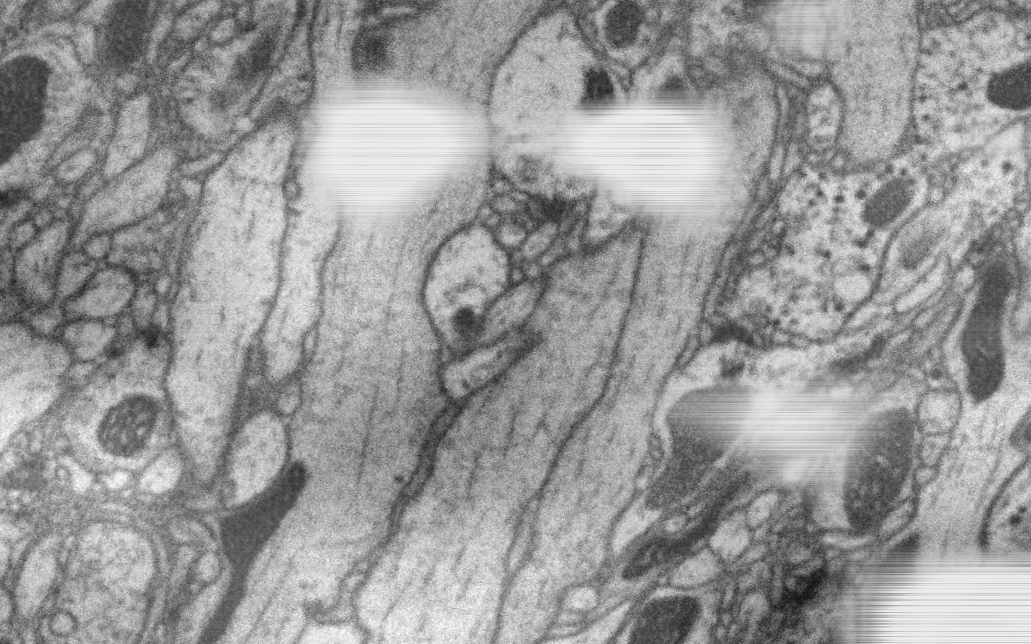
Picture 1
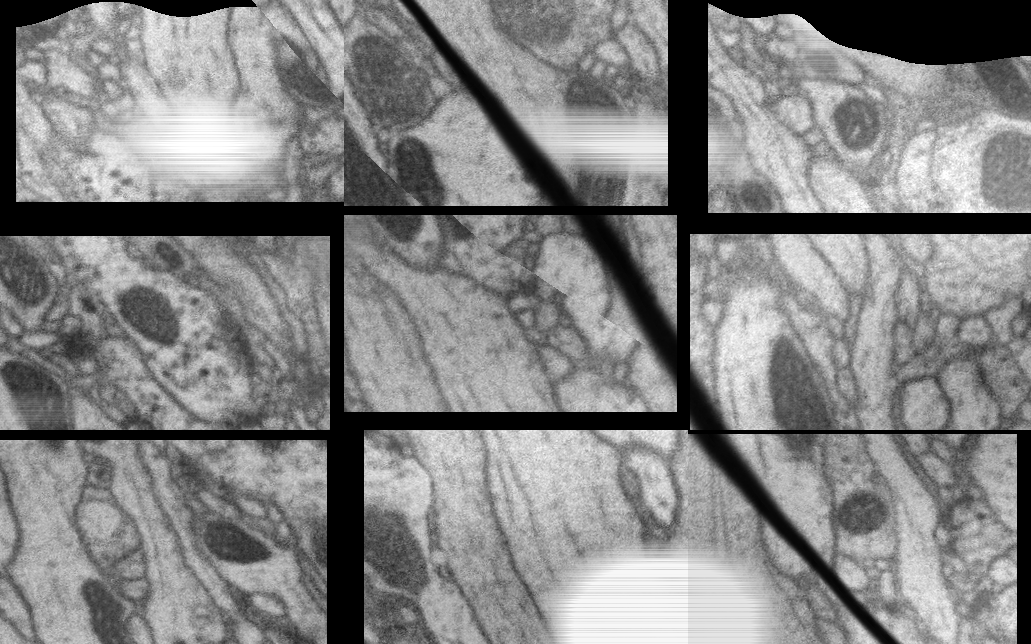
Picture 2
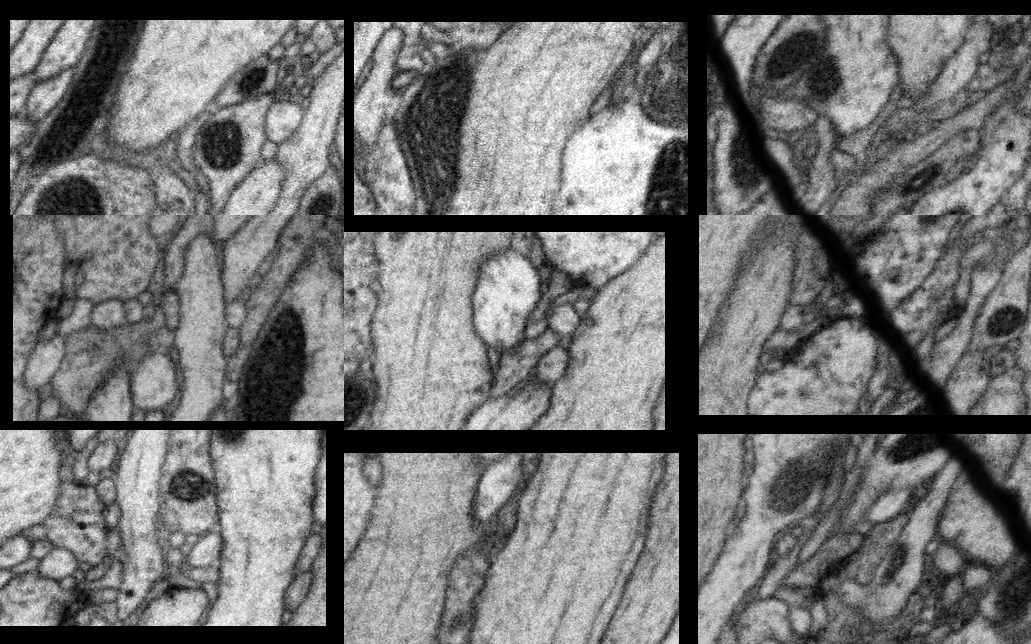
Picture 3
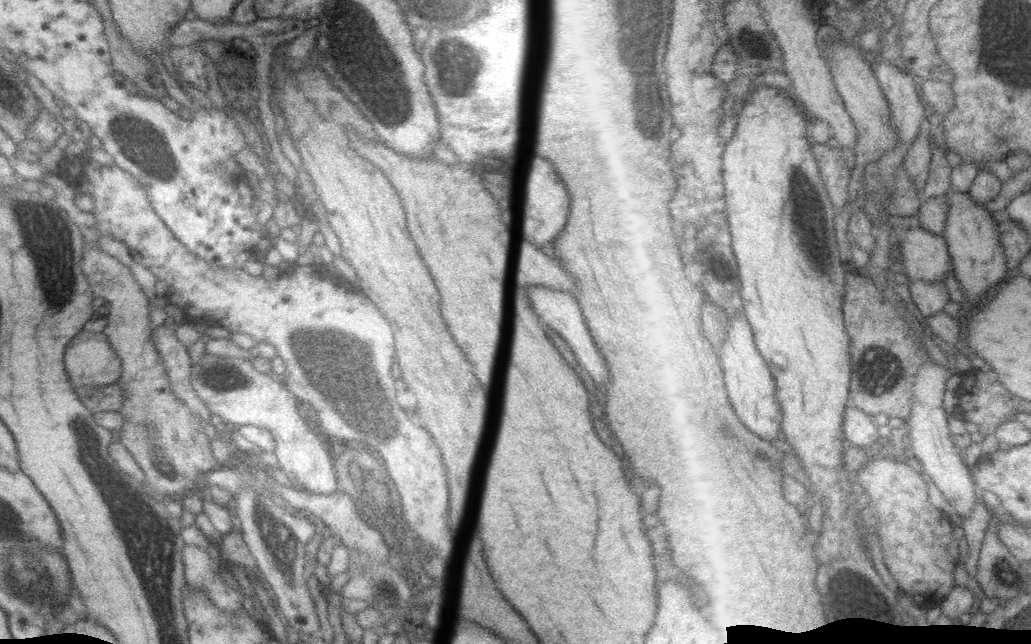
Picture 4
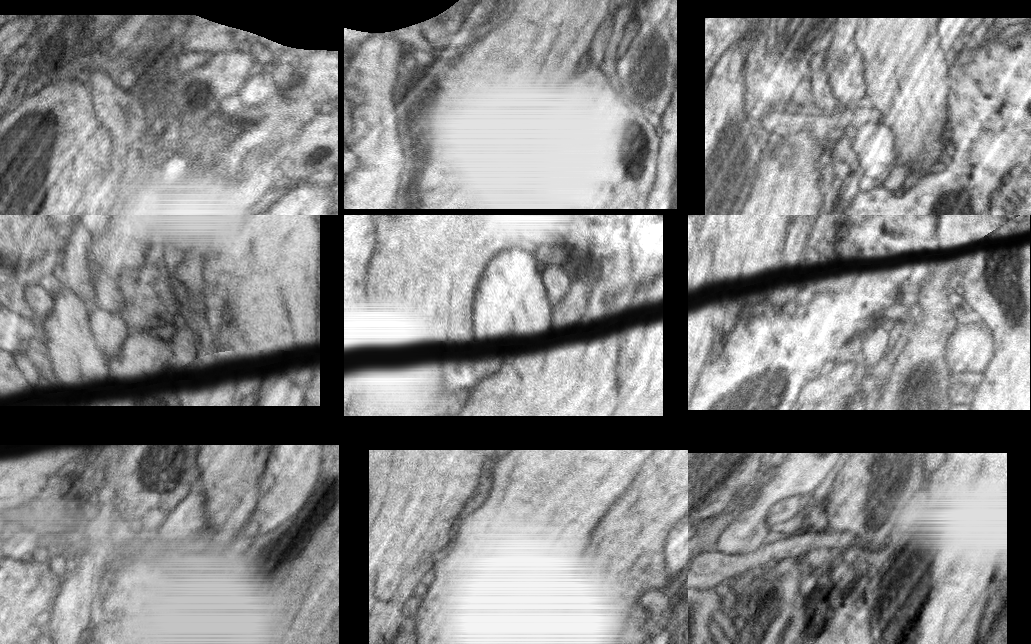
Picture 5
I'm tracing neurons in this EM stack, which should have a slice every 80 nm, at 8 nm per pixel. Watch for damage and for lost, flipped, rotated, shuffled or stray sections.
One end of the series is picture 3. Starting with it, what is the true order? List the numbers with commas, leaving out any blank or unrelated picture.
3, 2, 4, 5, 1

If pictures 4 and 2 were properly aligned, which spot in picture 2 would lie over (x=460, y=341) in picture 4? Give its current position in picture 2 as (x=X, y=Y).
(x=491, y=496)

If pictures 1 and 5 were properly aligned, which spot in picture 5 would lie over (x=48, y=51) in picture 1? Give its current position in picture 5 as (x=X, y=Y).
(x=63, y=100)

